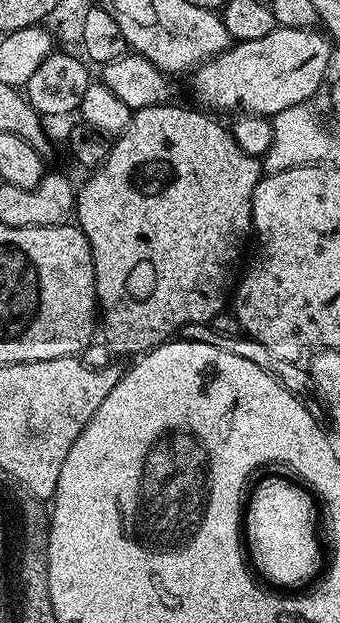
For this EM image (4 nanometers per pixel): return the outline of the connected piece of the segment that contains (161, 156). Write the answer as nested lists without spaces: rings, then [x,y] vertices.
[[[171,102],[160,103],[156,107],[143,107],[141,111],[133,111],[132,120],[127,129],[122,132],[115,140],[116,144],[111,144],[108,152],[108,158],[106,162],[97,170],[84,183],[84,188],[79,188],[76,196],[76,209],[74,212],[75,222],[78,224],[80,232],[84,234],[88,239],[88,244],[92,250],[92,260],[94,261],[94,277],[96,278],[96,301],[98,304],[98,315],[102,320],[102,339],[103,342],[108,344],[113,356],[120,357],[120,355],[132,355],[131,357],[139,357],[144,354],[145,351],[153,351],[161,343],[169,342],[183,327],[190,325],[191,323],[207,323],[213,322],[212,318],[219,313],[220,310],[225,310],[226,304],[229,302],[230,296],[234,291],[234,284],[238,279],[238,267],[236,271],[236,262],[240,259],[240,250],[244,247],[244,238],[249,238],[252,229],[252,194],[254,189],[258,185],[258,181],[262,177],[262,163],[255,155],[247,155],[247,153],[240,148],[238,141],[232,136],[231,130],[227,126],[223,127],[216,118],[211,114],[205,113],[203,110],[195,109],[196,111],[187,111],[184,107],[172,107]]]

